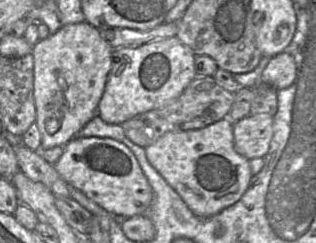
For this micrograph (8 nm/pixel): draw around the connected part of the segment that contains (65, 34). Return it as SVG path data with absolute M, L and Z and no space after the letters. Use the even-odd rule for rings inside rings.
M87 21L65 25L33 45L35 123L41 135L41 150L65 146L97 115L113 51L100 30Z

